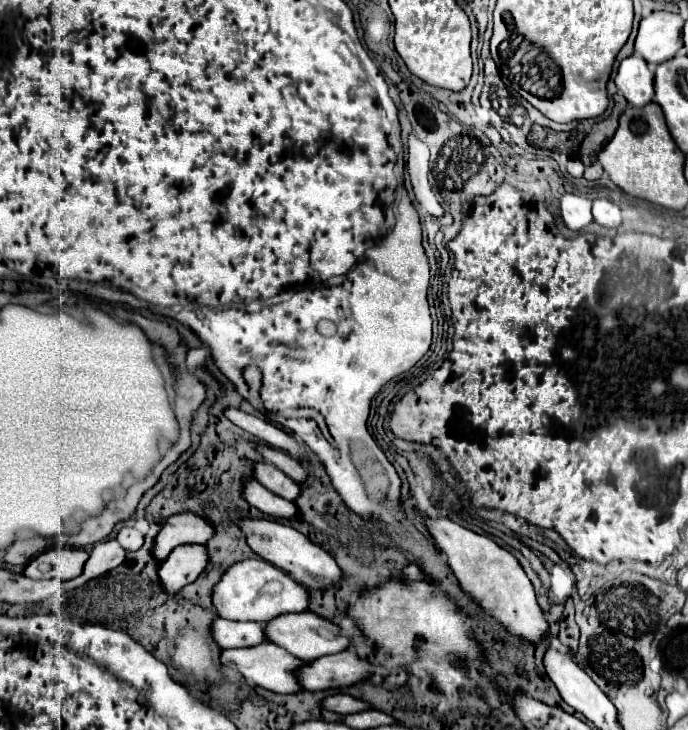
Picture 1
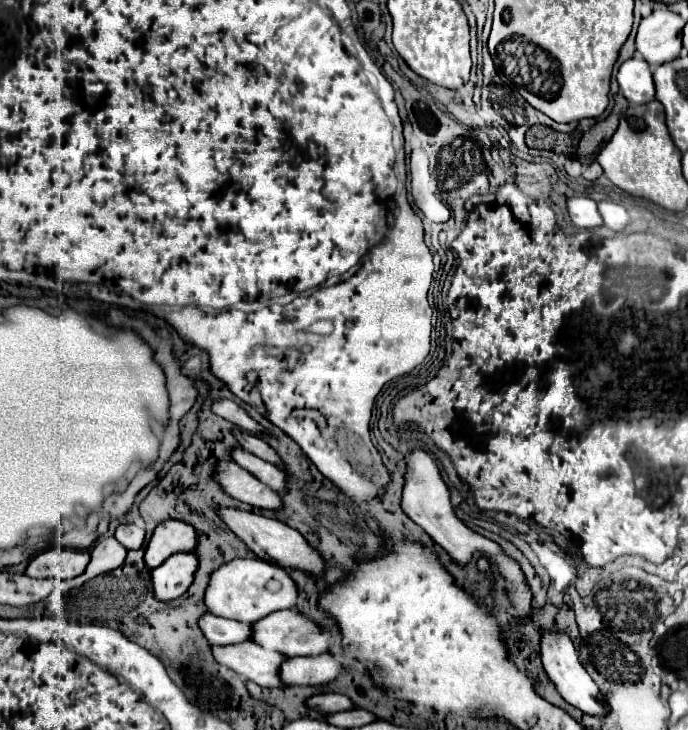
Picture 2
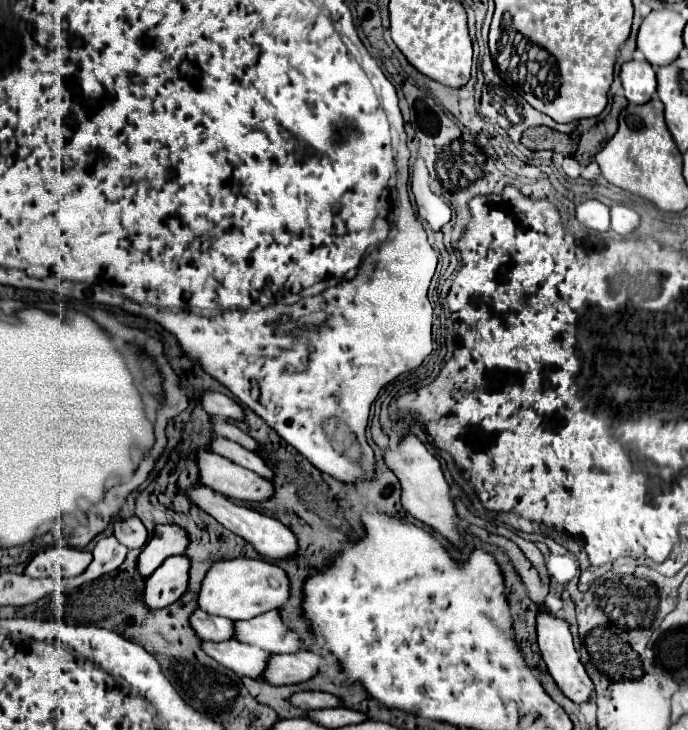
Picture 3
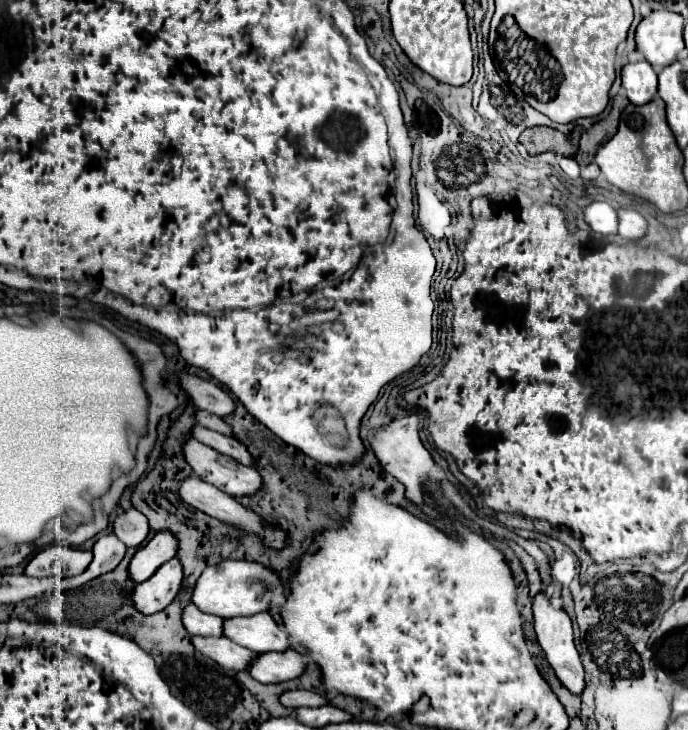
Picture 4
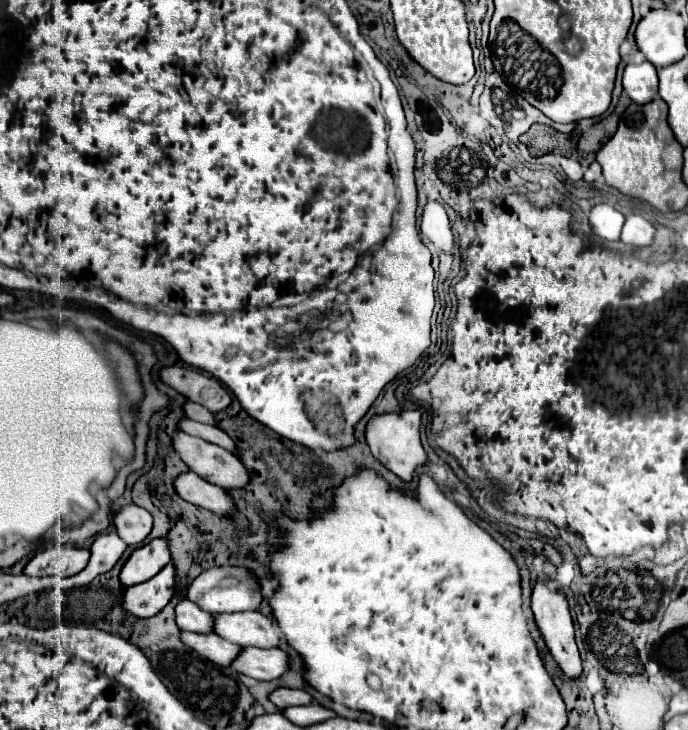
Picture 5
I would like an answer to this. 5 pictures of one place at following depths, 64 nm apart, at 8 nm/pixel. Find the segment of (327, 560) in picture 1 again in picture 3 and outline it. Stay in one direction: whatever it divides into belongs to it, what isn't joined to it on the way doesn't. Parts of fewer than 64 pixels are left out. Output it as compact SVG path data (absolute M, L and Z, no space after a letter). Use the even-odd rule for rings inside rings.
M194 484L186 490L186 496L198 506L202 508L206 514L210 514L212 518L216 518L224 528L232 530L234 534L242 536L246 542L254 544L254 548L258 550L258 554L262 556L268 556L268 558L288 558L296 552L298 544L296 544L296 536L290 532L290 528L286 528L284 524L256 512L256 510L250 510L250 508L244 508L244 506L238 506L234 502L230 502L224 494L218 494L216 490L204 486L204 484Z

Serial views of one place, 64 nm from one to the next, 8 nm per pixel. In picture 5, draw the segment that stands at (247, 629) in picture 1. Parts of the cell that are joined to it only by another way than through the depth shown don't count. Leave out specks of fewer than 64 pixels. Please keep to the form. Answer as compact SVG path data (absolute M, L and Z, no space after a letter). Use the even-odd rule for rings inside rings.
M180 600L174 608L174 614L176 614L176 624L180 630L200 632L200 634L212 632L212 616L200 610L190 600Z

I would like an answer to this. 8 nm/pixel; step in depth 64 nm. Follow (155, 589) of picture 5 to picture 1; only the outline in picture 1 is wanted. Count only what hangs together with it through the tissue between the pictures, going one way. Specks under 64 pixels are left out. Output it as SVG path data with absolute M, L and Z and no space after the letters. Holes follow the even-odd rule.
M186 544L170 552L170 556L160 564L158 576L168 594L178 594L186 584L192 584L200 572L204 572L206 564L206 548L200 544Z

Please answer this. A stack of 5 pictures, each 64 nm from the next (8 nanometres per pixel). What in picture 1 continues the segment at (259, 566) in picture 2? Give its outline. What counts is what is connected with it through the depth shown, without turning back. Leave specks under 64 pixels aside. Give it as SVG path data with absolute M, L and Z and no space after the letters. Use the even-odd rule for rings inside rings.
M242 560L232 564L214 586L212 604L220 618L266 622L284 612L308 610L308 594L284 570L268 564L266 560Z

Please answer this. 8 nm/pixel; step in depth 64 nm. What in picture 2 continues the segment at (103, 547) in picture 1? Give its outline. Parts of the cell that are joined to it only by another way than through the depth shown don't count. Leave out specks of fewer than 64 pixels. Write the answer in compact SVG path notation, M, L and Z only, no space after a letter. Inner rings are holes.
M116 538L100 540L92 550L92 560L88 564L88 580L118 568L126 558L126 548Z

